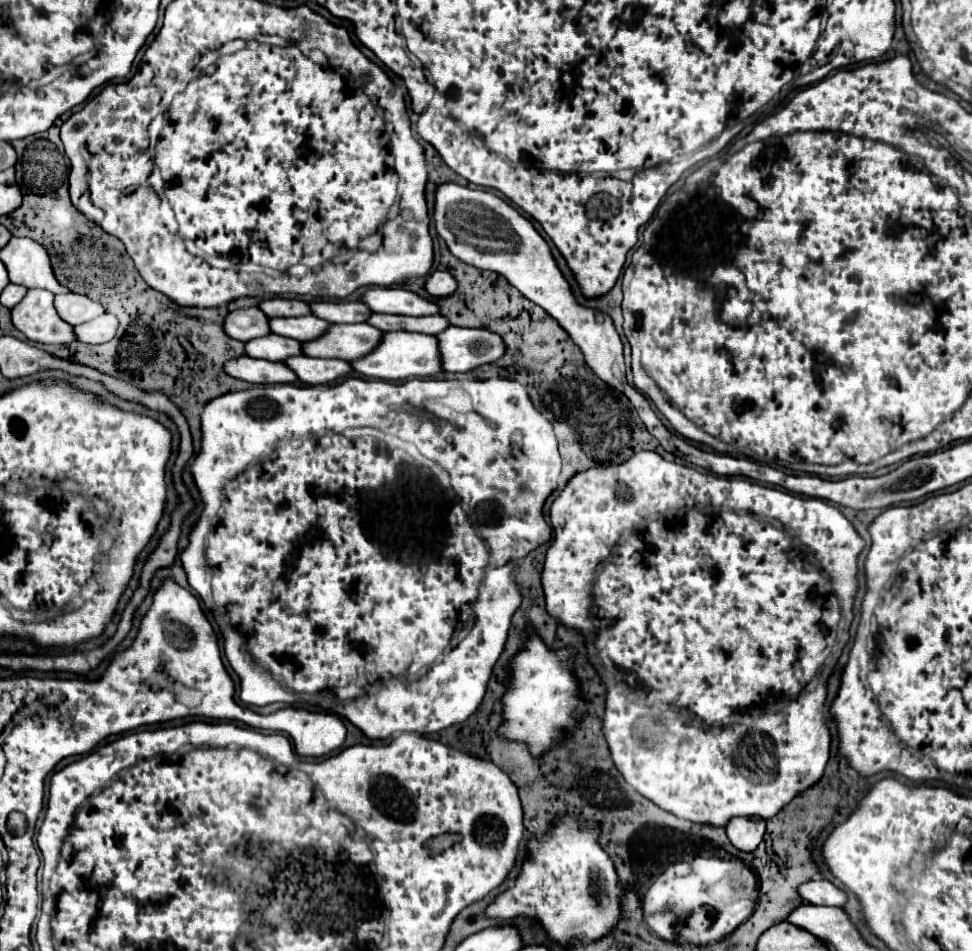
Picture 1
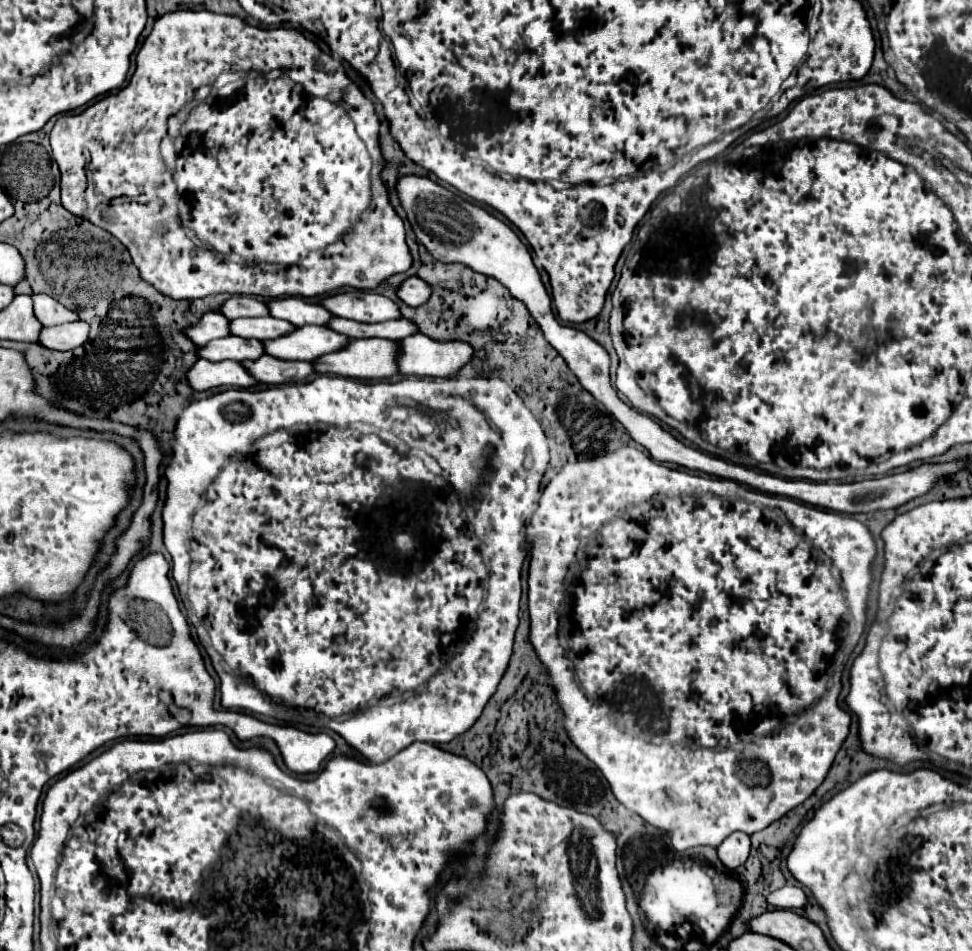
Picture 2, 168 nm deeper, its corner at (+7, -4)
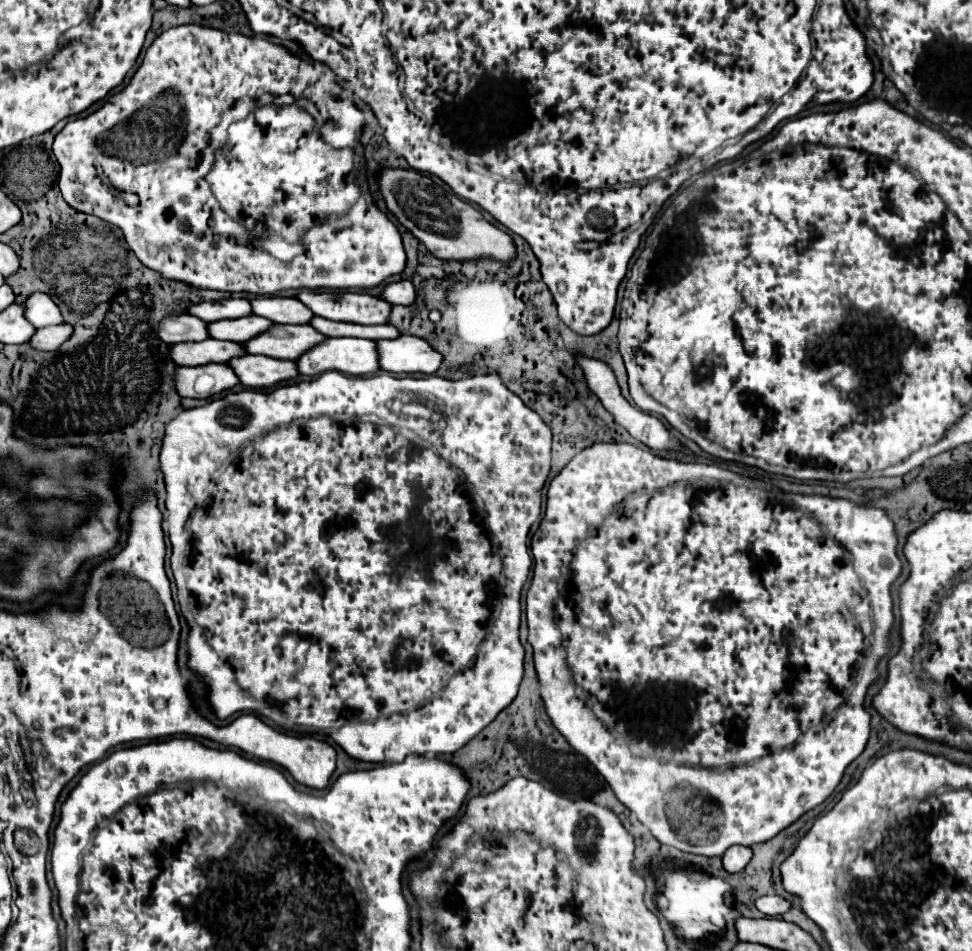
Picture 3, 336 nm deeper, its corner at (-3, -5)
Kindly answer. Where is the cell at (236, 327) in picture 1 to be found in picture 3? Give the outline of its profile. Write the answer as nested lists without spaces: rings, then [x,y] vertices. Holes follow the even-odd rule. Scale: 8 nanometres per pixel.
[[[178,315],[164,319],[164,323],[158,329],[158,335],[170,345],[184,341],[204,341],[210,337],[208,323],[194,315]]]

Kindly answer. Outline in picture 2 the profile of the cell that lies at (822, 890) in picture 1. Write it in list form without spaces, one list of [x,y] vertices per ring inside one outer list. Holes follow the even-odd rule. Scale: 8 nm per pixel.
[[[782,886],[774,892],[770,892],[768,904],[774,908],[780,908],[780,910],[800,908],[800,906],[806,906],[806,894],[798,886]]]

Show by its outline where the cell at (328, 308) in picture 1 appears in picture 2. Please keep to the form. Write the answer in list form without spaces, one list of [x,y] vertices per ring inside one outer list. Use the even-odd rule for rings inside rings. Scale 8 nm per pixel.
[[[278,298],[270,300],[266,306],[270,310],[270,316],[286,320],[298,328],[306,324],[326,324],[330,318],[334,318],[320,304],[310,304],[302,298]]]

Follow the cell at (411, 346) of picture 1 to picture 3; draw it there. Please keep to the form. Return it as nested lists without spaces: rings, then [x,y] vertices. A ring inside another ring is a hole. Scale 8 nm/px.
[[[356,337],[328,339],[328,343],[306,351],[296,363],[298,371],[306,377],[316,377],[326,371],[340,371],[346,375],[370,375],[380,371],[376,343]]]

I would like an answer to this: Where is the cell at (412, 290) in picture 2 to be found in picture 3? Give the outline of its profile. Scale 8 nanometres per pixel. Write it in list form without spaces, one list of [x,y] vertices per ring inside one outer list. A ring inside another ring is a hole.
[[[398,281],[384,287],[382,299],[388,299],[392,305],[412,305],[416,301],[416,289],[412,281]]]

